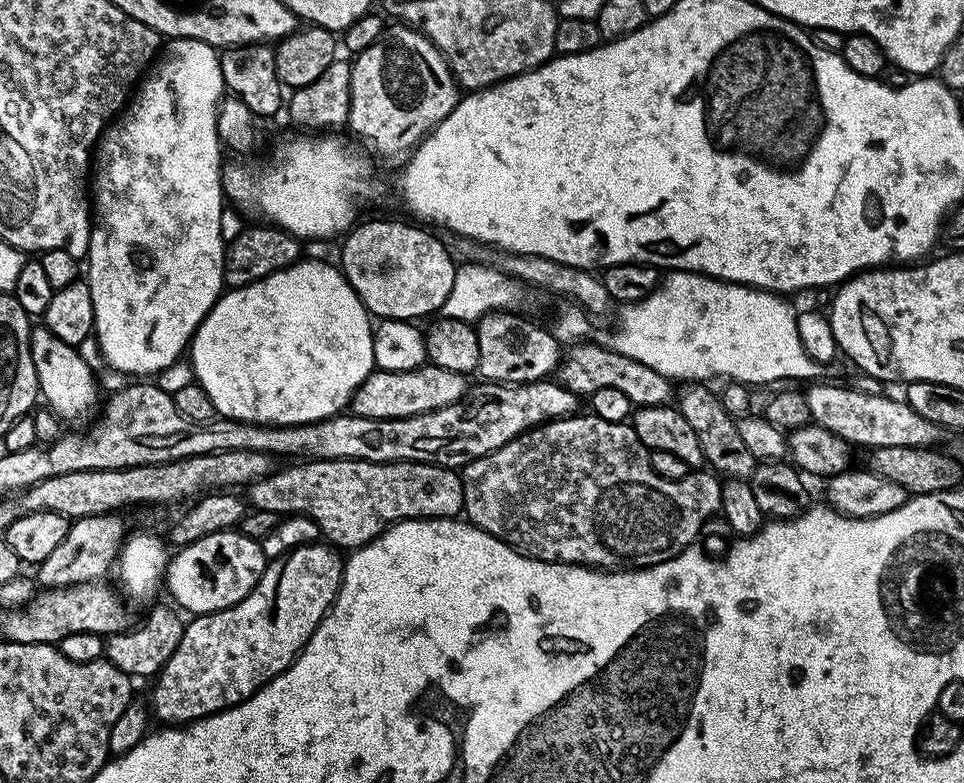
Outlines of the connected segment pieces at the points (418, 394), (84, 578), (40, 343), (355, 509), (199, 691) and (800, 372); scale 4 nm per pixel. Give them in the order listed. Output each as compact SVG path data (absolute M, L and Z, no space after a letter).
M427 362L414 370L374 370L353 394L350 412L351 415L362 418L410 418L414 414L426 414L430 410L458 402L466 395L469 387L468 376L454 374L454 370L442 370L442 366Z
M105 514L87 516L81 520L73 520L68 525L66 538L58 542L58 547L35 569L40 579L39 587L73 588L75 584L95 584L105 579L108 571L113 571L120 549L126 539L124 524L119 515Z
M33 327L28 334L30 354L34 358L36 383L39 395L53 415L61 421L80 420L96 404L96 380L92 377L93 365L86 363L73 345L62 342L62 338L54 338L54 334L46 327Z
M310 460L292 462L289 468L277 467L269 476L247 485L246 500L252 508L270 510L281 518L305 516L320 528L320 535L337 549L363 548L397 520L446 520L456 518L464 510L464 487L460 472L437 464L419 464L399 460L393 464L379 464L369 460Z
M324 542L303 544L285 552L283 556L269 559L260 580L250 590L250 594L246 594L246 598L242 598L232 608L193 615L185 623L178 648L155 677L156 685L152 688L152 704L150 703L151 715L155 719L157 716L161 725L183 726L204 716L213 716L224 708L232 708L253 696L261 684L280 676L296 661L336 601L343 577L344 560L341 553Z
M669 271L660 281L660 285L646 298L642 298L633 304L625 304L619 309L620 325L610 341L611 347L621 352L626 358L634 358L634 362L642 362L642 366L650 366L650 370L658 370L658 374L667 376L673 382L688 380L692 382L707 381L707 376L728 376L724 378L744 378L748 376L747 383L772 384L775 380L784 380L787 376L804 376L814 368L812 360L802 350L802 342L798 338L798 326L796 325L797 309L787 304L783 295L775 292L765 292L762 288L750 288L746 284L730 284L726 280L715 280L713 276L701 276L698 272Z

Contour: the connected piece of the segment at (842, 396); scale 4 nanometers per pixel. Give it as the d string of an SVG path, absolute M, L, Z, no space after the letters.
M812 384L806 388L811 423L830 430L830 434L838 434L838 438L848 444L859 446L864 450L881 448L882 446L914 446L915 448L931 448L939 445L940 439L946 436L945 429L939 428L934 422L922 418L903 399L895 400L892 396L879 396L876 392L859 392L856 388L843 388L840 384Z

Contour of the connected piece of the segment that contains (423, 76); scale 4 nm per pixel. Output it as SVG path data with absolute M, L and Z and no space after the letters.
M396 22L385 27L380 39L357 53L351 65L347 127L377 161L387 156L392 160L407 157L454 110L458 85L444 55L407 24Z

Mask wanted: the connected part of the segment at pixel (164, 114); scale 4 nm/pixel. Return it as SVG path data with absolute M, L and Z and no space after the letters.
M169 39L126 107L104 129L94 149L94 223L92 237L88 239L86 279L90 286L90 298L94 298L94 341L100 350L103 363L108 363L113 373L121 373L128 378L152 378L179 361L185 355L192 337L196 335L196 327L204 321L208 311L225 291L226 235L224 236L224 224L220 219L224 216L226 197L222 183L222 163L220 164L222 145L216 129L216 110L225 92L224 70L220 66L217 49L197 40Z

